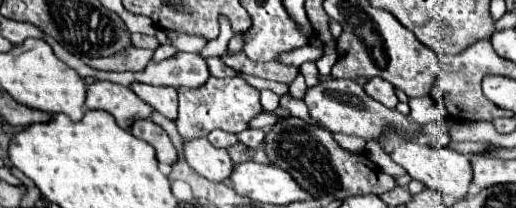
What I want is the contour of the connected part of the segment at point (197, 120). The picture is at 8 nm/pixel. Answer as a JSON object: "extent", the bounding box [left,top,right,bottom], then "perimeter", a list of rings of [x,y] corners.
{"extent":[178,78,262,140],"perimeter":[[[210,78],[202,88],[178,88],[180,106],[178,106],[178,132],[184,140],[194,140],[200,136],[208,136],[210,130],[222,128],[226,132],[238,134],[248,128],[248,120],[262,112],[260,92],[246,84],[242,78]]]}

